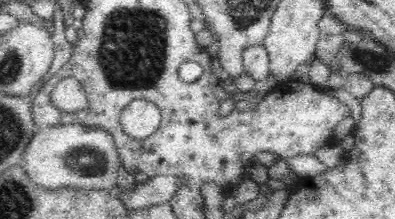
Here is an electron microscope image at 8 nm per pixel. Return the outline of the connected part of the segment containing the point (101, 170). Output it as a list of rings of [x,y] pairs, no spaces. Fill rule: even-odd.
[[[82,124],[39,125],[22,164],[28,177],[44,188],[115,191],[119,177],[119,154],[108,131]]]

